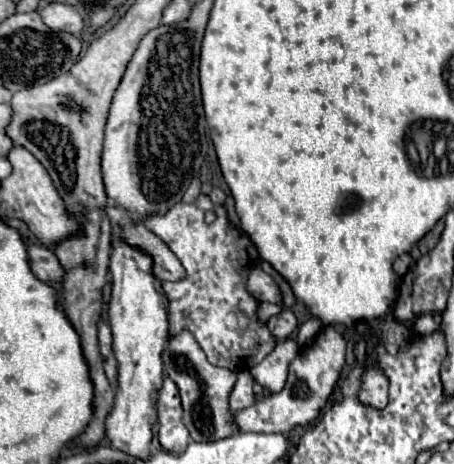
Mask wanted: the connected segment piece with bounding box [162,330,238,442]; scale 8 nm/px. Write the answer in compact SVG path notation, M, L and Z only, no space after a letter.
M182 330L180 334L168 338L168 344L162 352L162 360L166 376L174 380L178 388L182 402L182 422L194 442L212 442L238 432L238 428L232 424L232 414L228 408L228 396L234 388L236 372L210 364L188 330Z

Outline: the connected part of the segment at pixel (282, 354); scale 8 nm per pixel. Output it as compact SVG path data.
M292 338L278 340L274 350L270 354L266 354L266 358L260 364L250 368L250 374L254 376L254 380L258 384L268 388L270 392L278 392L286 384L288 366L296 358L296 354L298 354L296 340L292 340Z

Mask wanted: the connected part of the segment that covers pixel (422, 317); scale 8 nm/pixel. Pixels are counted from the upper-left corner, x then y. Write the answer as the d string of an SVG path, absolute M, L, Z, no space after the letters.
M418 314L418 316L414 318L412 326L414 326L414 330L416 330L418 334L432 334L432 330L438 328L436 322L432 320L432 314Z

